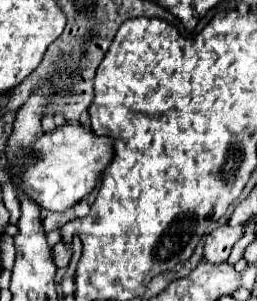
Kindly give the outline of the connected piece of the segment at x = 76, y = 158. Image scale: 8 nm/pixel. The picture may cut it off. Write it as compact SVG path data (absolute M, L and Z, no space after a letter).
M64 123L34 143L36 157L16 179L18 187L48 211L66 211L82 201L114 159L114 139L98 137L82 123Z

